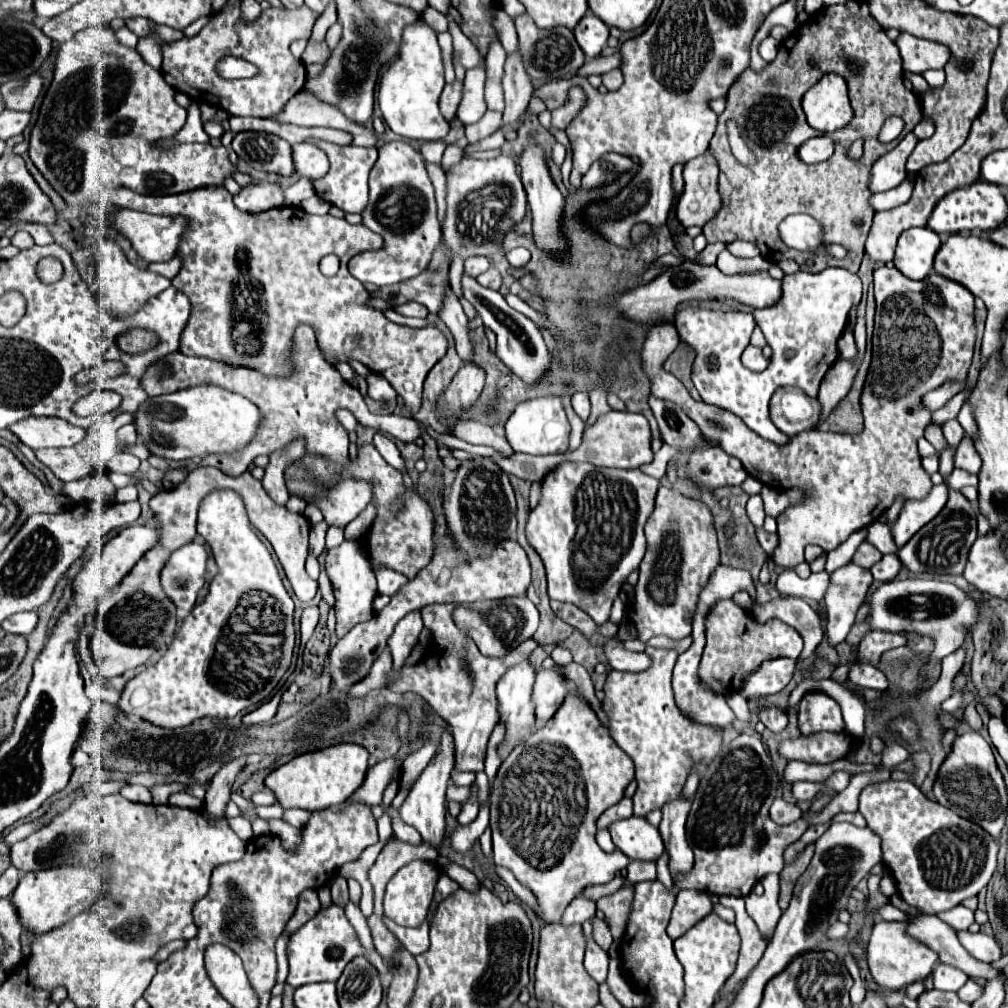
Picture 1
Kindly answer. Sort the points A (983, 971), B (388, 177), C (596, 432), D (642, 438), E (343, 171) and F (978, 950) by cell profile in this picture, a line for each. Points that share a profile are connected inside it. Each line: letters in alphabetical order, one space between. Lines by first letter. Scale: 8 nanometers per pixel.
A
B
C D
E
F

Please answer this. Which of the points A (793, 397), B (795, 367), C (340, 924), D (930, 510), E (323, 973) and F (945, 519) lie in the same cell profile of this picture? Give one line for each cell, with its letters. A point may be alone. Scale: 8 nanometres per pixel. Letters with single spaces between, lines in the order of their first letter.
A
B
C E
D
F

